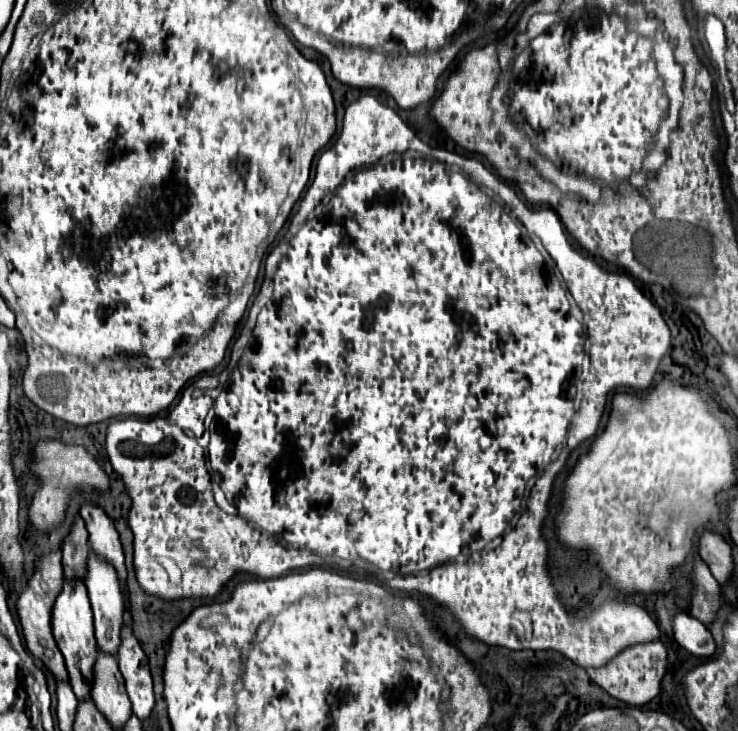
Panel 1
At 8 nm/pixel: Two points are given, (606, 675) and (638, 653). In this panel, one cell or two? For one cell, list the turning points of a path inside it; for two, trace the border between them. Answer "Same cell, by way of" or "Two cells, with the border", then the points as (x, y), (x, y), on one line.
Same cell, by way of (619, 660)

